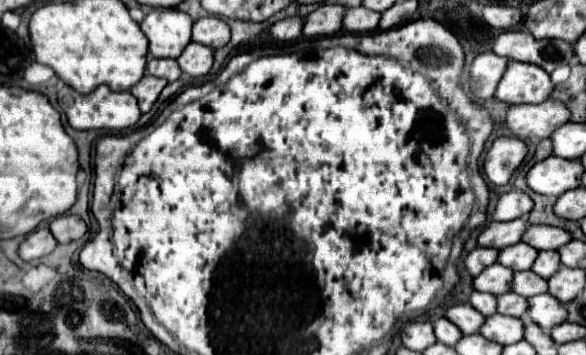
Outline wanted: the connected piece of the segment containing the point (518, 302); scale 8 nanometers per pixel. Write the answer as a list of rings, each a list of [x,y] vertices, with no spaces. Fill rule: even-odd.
[[[509,291],[505,295],[497,297],[497,311],[501,315],[511,315],[511,317],[523,317],[527,311],[527,299]]]

